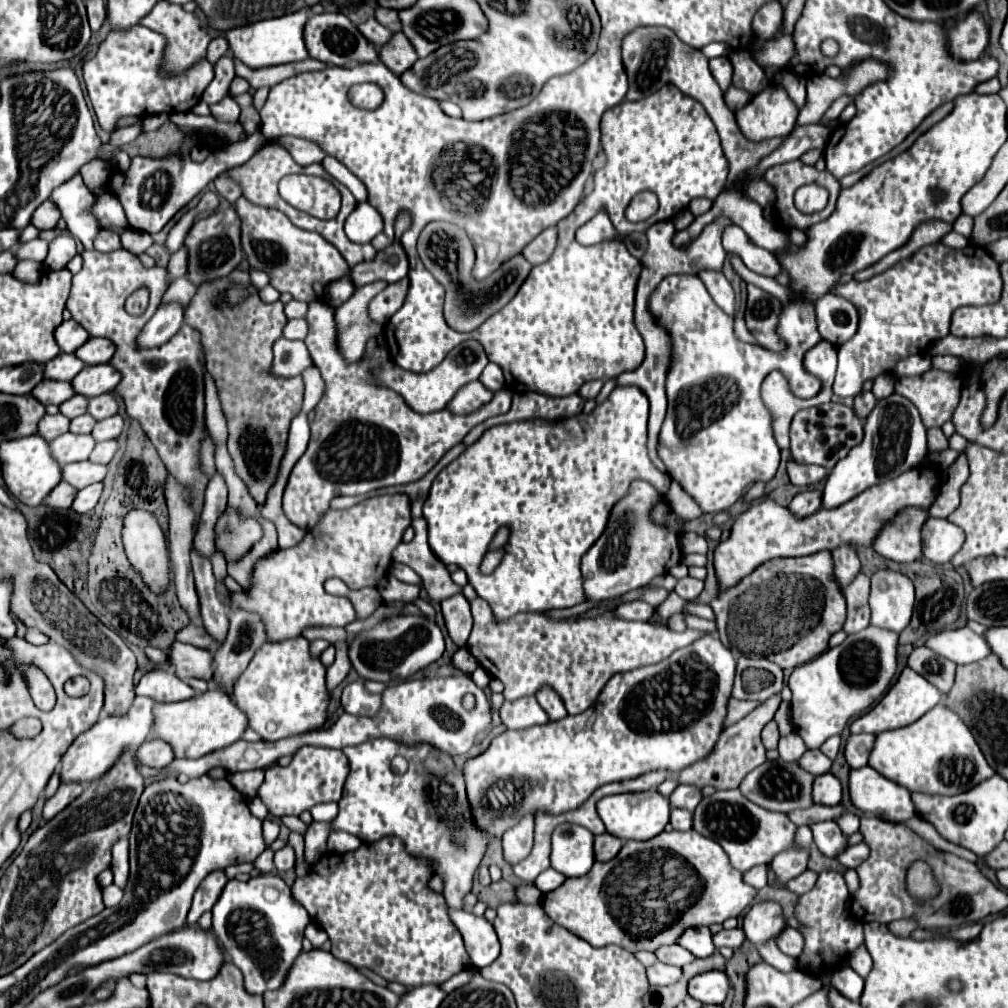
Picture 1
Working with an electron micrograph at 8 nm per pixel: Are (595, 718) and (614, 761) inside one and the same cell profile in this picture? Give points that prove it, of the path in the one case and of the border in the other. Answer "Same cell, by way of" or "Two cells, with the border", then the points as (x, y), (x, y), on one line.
Same cell, by way of (603, 738)

